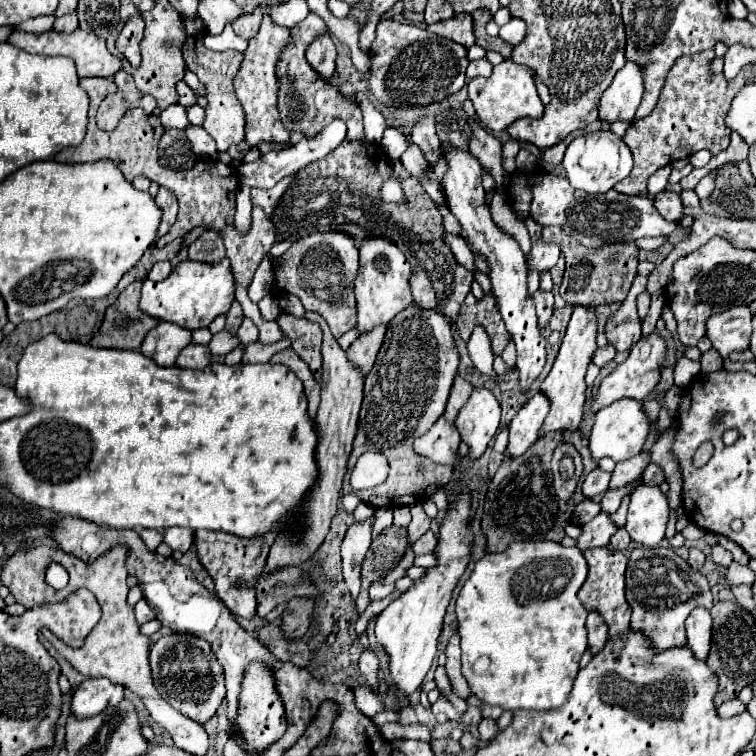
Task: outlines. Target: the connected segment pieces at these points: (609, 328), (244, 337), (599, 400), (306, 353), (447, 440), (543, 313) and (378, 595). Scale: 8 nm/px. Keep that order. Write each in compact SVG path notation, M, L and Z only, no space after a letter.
M638 275L636 281L632 283L632 289L630 289L626 301L620 305L618 311L614 311L608 317L604 333L608 337L608 343L612 343L618 351L630 349L632 343L636 343L642 337L640 319L636 315L636 297L642 291L646 291L646 277Z
M244 319L242 325L240 325L240 329L238 329L238 337L240 337L240 341L244 345L258 341L258 329L256 329L256 325L250 319Z
M648 335L648 337L642 337L630 351L628 359L624 363L620 363L608 377L602 379L596 395L592 395L592 405L590 405L590 411L592 413L598 413L598 409L604 409L606 405L618 401L618 399L636 399L636 401L644 401L658 385L660 381L660 363L664 359L664 351L666 351L666 343L662 337L658 335Z
M282 313L278 317L278 325L292 341L292 349L308 363L310 371L314 373L314 379L320 381L320 369L322 369L322 329L316 323L310 323L308 319L294 317L288 313Z
M440 417L430 427L428 433L424 433L422 437L416 439L414 449L418 455L424 455L424 457L432 459L434 463L452 465L456 469L460 465L460 457L456 455L458 443L460 443L458 429L450 421Z
M536 291L536 313L538 313L538 325L540 329L544 329L552 317L552 305L554 305L554 297L552 293L544 293L544 291Z
M374 583L374 585L370 587L370 597L372 597L372 599L384 599L384 597L388 597L392 591L394 591L394 585L392 585L392 583L388 583L388 585Z

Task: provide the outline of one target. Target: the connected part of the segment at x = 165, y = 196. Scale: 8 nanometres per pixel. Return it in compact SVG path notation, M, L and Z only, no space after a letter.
M160 187L158 191L158 197L156 197L156 205L160 205L162 209L162 221L158 225L158 235L156 235L156 241L168 233L168 229L172 227L172 223L176 221L176 213L178 213L178 201L172 193L168 193L168 189Z

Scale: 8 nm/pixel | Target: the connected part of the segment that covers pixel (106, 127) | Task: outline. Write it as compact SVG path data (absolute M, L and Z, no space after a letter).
M120 69L114 75L114 83L116 83L118 91L108 95L98 107L96 121L100 129L104 131L114 130L128 109L142 107L146 113L152 113L156 109L156 101L150 95L142 95L136 89L130 73Z

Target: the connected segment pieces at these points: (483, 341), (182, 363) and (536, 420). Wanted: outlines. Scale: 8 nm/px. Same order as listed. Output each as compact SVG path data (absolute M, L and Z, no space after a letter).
M482 327L474 329L474 333L472 333L470 341L468 341L468 353L470 353L470 359L472 359L474 367L476 367L480 373L488 375L492 381L498 381L498 375L496 375L494 369L492 369L492 359L494 359L494 355L492 355L492 349L490 349L488 333L486 333Z
M194 343L184 347L176 359L176 367L180 369L204 369L210 363L212 363L212 357L210 357L208 345L194 345Z
M536 393L522 409L520 413L512 419L508 431L510 431L510 439L508 439L508 447L504 451L504 457L508 459L516 459L520 455L524 455L528 451L528 447L532 447L536 443L538 431L544 423L544 417L548 415L550 403L542 393Z

